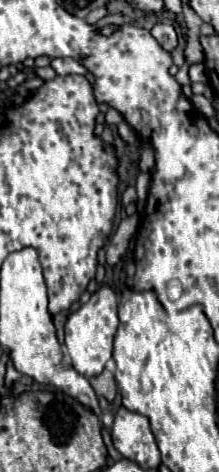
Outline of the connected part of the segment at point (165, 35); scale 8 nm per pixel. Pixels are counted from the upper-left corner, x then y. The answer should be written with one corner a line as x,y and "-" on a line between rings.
159,22
159,24
153,26
151,34
153,34
153,38
155,38
167,52
173,52
173,50
177,48
177,32
175,32
175,28
173,28
171,24

